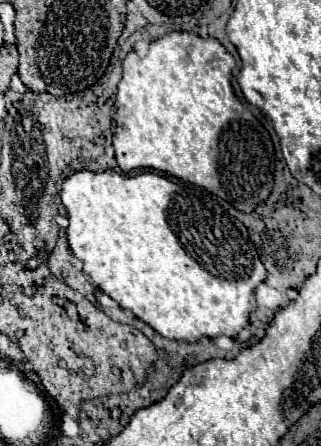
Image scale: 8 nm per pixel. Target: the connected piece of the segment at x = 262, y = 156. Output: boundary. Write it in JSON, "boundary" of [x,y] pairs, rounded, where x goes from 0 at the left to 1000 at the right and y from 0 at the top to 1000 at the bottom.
{"boundary":[[[533,70],[495,87],[483,87],[464,101],[464,114],[433,128],[421,110],[408,110],[396,119],[396,128],[383,132],[383,173],[364,191],[364,222],[352,235],[352,330],[358,330],[358,357],[377,374],[377,383],[408,383],[408,379],[483,379],[483,383],[508,383],[526,388],[539,397],[558,397],[570,406],[589,406],[614,419],[632,419],[682,442],[695,442],[701,451],[713,451],[720,460],[732,460],[745,473],[757,478],[782,478],[813,451],[826,451],[844,433],[850,419],[850,379],[857,379],[857,339],[850,339],[850,321],[844,307],[832,298],[832,289],[788,262],[788,253],[732,217],[726,195],[713,204],[713,186],[720,186],[720,159],[732,150],[732,132],[726,123],[695,105],[688,92],[676,92],[670,83],[626,83],[607,70]]]}

